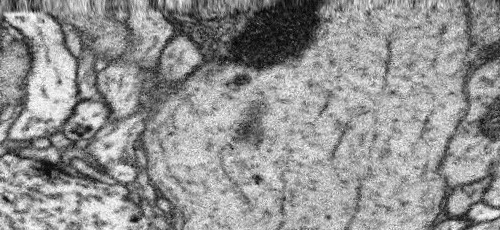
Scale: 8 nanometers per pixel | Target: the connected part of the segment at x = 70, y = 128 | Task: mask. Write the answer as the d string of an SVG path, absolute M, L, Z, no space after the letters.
M104 98L101 100L87 99L77 104L72 119L63 127L65 135L73 142L79 139L92 139L97 132L109 123L111 109Z

